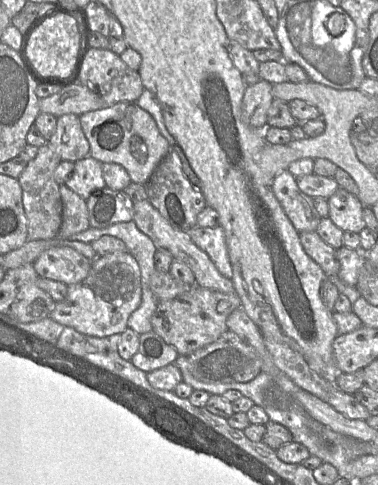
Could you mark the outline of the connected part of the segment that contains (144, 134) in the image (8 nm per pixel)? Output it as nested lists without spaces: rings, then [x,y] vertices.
[[[119,102],[86,112],[79,117],[83,133],[90,144],[89,155],[101,163],[117,163],[123,166],[132,182],[146,185],[171,149],[153,117],[135,102]]]

